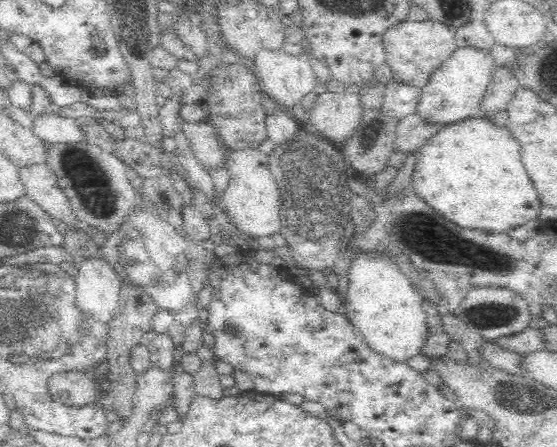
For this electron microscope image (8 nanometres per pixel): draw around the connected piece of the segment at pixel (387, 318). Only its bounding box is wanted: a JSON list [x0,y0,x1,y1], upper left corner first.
[343,258,429,364]

